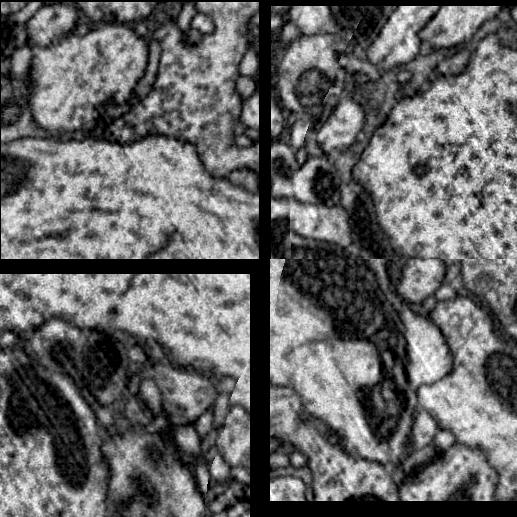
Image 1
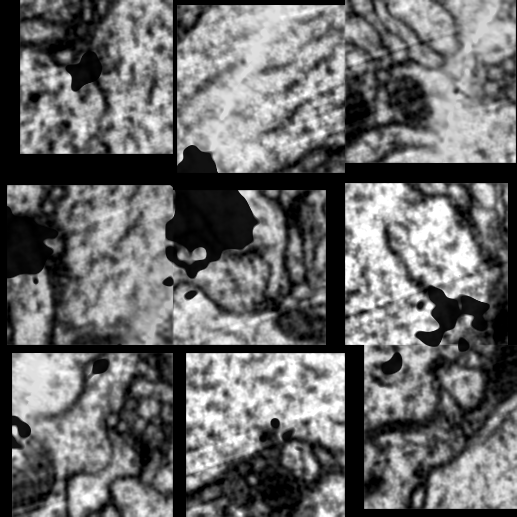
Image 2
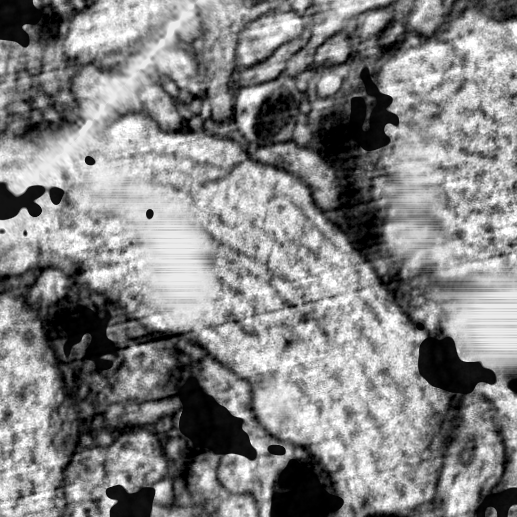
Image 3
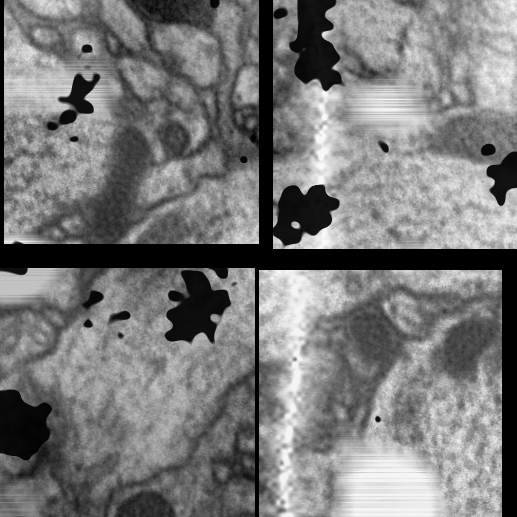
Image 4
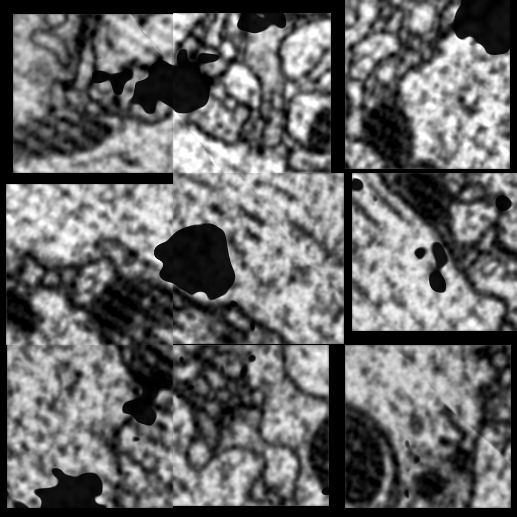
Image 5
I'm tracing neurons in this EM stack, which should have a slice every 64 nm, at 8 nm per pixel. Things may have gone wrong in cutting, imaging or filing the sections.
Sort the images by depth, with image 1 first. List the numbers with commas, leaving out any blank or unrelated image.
1, 4, 5, 2, 3

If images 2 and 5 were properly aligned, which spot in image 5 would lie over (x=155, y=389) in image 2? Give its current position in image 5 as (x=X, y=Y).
(x=215, y=361)

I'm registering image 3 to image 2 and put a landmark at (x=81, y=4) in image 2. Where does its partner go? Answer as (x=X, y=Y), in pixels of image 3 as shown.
(x=90, y=382)

